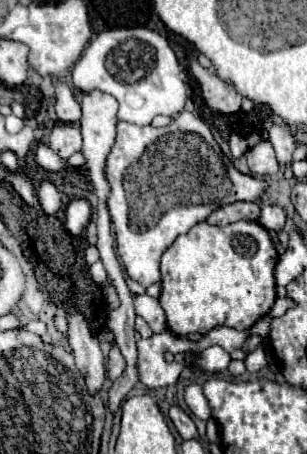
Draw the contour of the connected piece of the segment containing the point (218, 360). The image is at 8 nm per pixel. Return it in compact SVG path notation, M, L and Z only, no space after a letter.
M210 346L202 350L202 358L196 360L194 366L198 366L200 370L208 370L208 372L220 372L228 368L228 364L230 364L230 354L220 346Z

